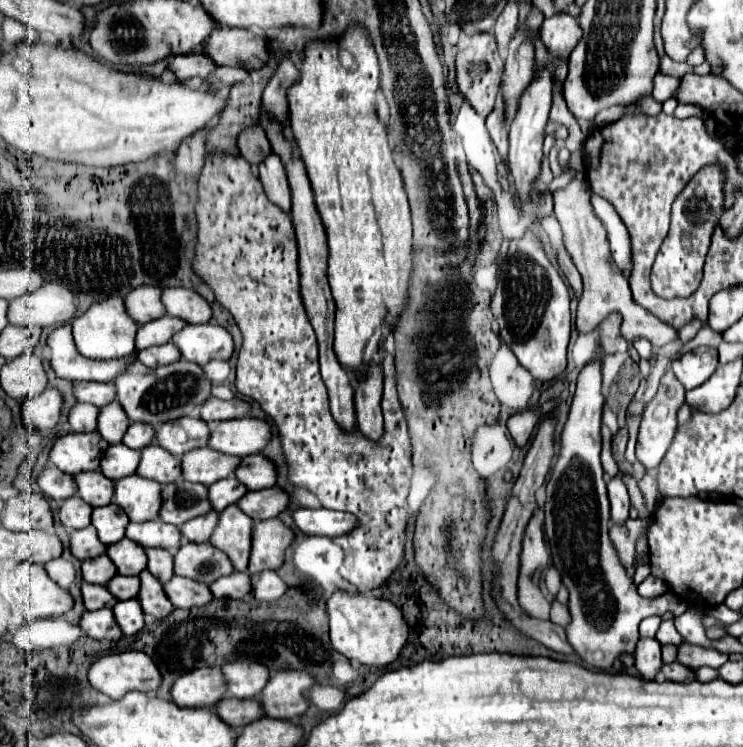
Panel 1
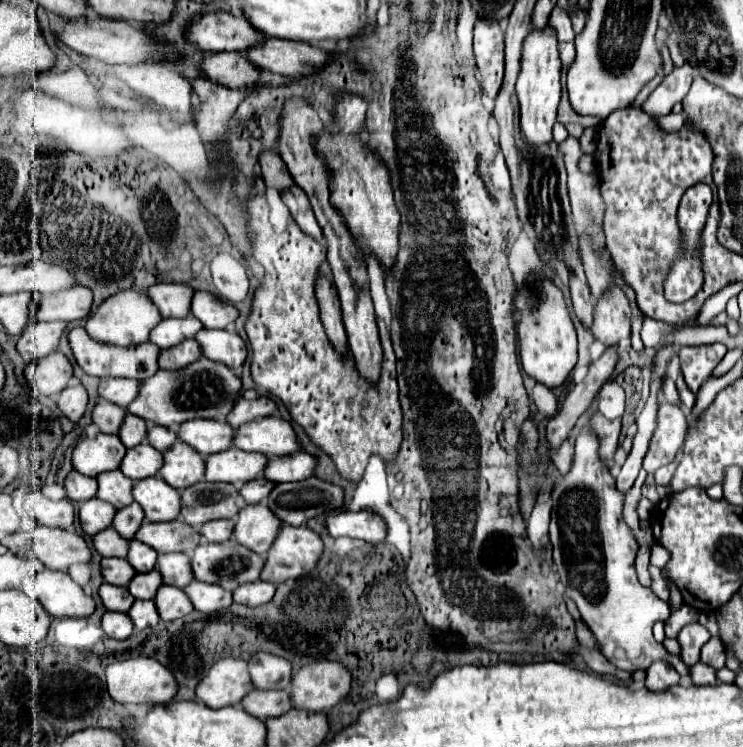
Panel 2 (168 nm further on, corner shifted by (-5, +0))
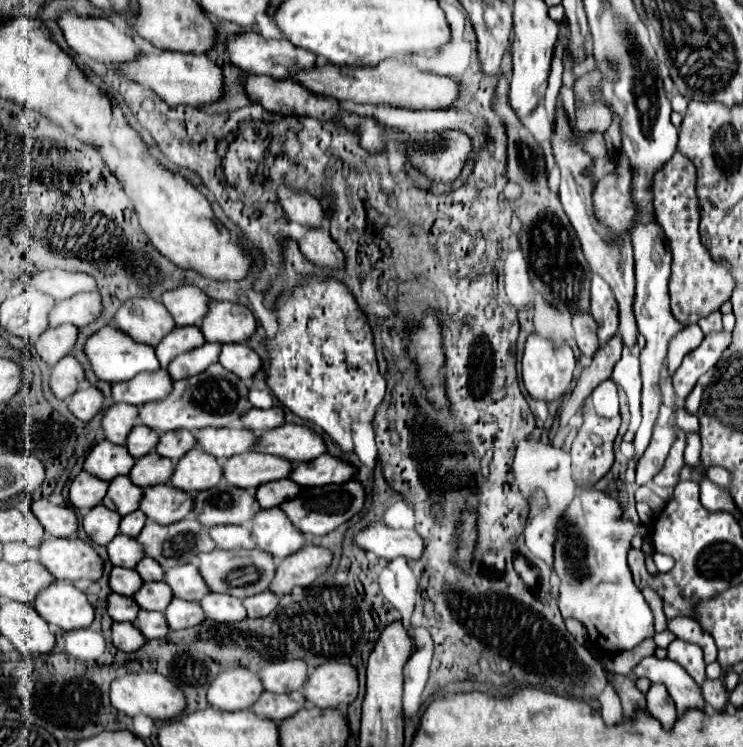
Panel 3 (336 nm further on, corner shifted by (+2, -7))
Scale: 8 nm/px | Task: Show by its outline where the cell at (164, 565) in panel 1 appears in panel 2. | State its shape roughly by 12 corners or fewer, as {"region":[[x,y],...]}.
{"region":[[159,554],[163,584],[183,588],[193,578],[187,554]]}

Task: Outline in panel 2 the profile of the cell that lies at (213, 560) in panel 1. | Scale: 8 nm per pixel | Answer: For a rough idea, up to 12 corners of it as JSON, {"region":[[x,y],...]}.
{"region":[[199,544],[193,576],[235,590],[257,580],[265,556],[235,544]]}

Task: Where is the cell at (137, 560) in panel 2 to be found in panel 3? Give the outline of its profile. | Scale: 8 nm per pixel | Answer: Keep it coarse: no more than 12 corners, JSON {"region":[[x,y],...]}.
{"region":[[144,557],[136,571],[144,581],[162,581],[162,567]]}

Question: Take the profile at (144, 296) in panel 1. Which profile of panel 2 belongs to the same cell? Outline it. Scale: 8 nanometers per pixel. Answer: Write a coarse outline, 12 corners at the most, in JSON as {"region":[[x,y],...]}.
{"region":[[153,284],[147,296],[163,318],[189,314],[193,288]]}

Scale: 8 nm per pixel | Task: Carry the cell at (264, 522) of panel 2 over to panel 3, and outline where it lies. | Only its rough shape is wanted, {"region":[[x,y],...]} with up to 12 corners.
{"region":[[280,507],[252,521],[258,549],[284,559],[306,545]]}

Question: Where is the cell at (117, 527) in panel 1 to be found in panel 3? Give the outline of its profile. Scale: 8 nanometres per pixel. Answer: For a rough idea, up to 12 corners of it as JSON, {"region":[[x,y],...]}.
{"region":[[138,511],[122,517],[120,533],[138,537],[146,515]]}

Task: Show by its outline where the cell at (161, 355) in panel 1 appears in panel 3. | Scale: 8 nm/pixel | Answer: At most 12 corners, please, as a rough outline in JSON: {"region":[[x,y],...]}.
{"region":[[204,343],[178,355],[172,379],[200,375],[220,357],[220,343]]}

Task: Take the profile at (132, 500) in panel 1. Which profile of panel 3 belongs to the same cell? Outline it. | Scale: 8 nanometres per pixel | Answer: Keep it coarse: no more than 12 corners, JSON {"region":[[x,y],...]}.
{"region":[[172,485],[144,489],[140,509],[156,523],[188,517],[194,495]]}

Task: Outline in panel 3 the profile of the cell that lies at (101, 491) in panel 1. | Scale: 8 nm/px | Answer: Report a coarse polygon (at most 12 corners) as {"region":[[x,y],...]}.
{"region":[[130,477],[110,481],[104,505],[122,517],[140,507],[144,489]]}

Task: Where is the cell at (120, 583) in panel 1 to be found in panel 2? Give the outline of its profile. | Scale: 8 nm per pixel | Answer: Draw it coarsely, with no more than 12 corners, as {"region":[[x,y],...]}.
{"region":[[157,570],[135,574],[127,584],[133,598],[151,600],[161,584]]}

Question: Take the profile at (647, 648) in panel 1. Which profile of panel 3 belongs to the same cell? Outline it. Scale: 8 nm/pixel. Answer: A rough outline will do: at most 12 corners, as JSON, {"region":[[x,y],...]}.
{"region":[[652,683],[648,711],[670,731],[678,713],[666,687]]}

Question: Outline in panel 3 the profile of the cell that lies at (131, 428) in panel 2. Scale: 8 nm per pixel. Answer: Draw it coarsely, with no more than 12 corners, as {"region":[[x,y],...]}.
{"region":[[136,425],[126,447],[132,457],[152,453],[160,435],[144,425]]}

